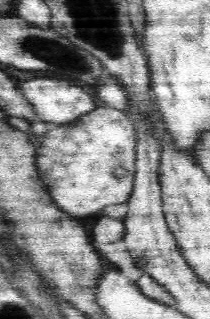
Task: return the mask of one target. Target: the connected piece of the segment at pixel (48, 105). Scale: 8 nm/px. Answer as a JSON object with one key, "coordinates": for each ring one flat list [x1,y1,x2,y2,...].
{"coordinates":[[31,78,23,82,21,91,38,120,46,124,72,123,100,105,91,90,53,78]]}

